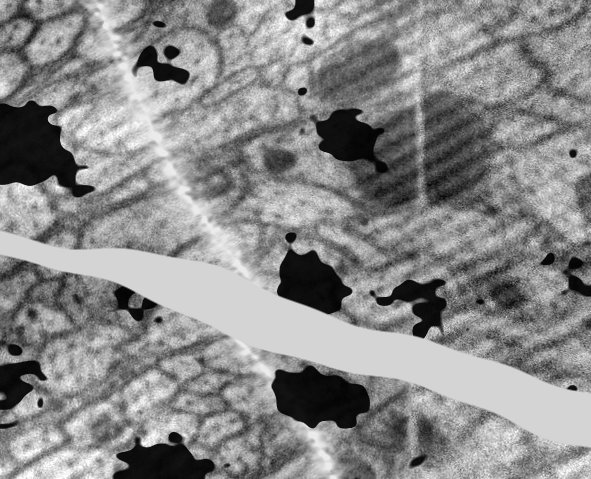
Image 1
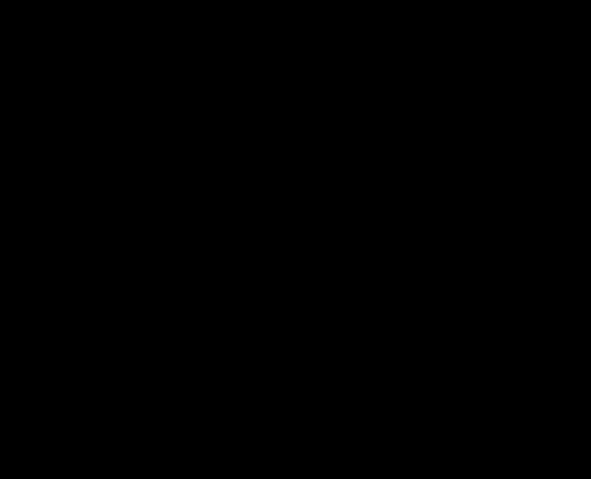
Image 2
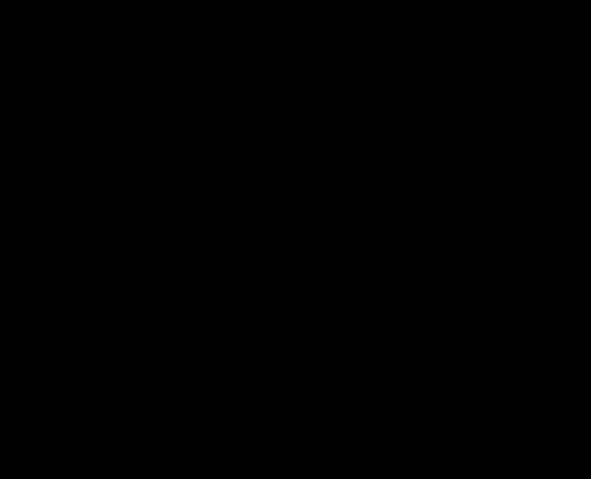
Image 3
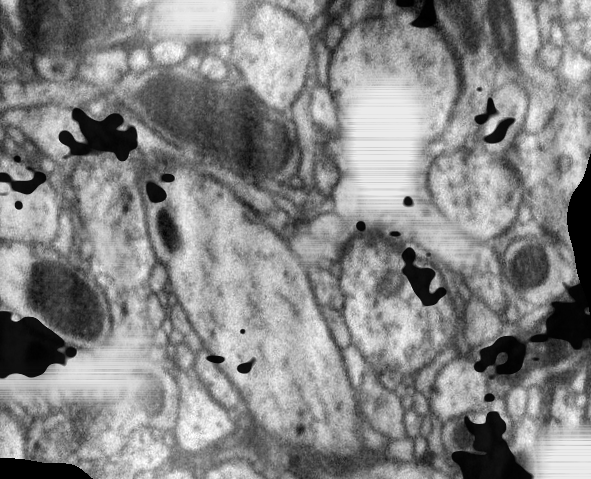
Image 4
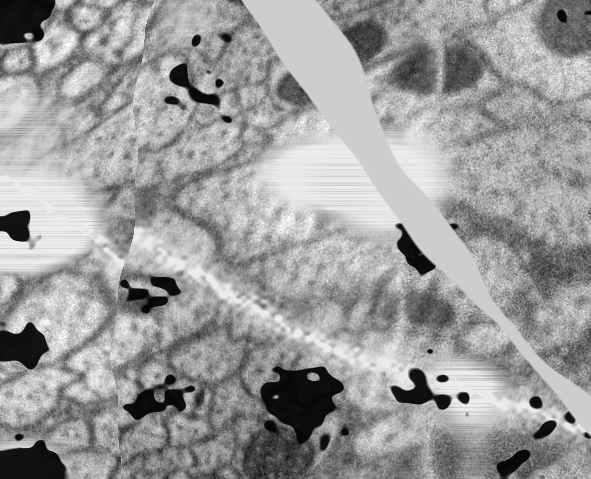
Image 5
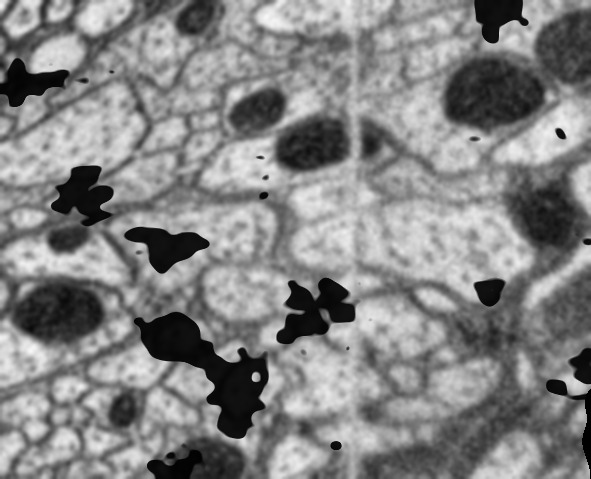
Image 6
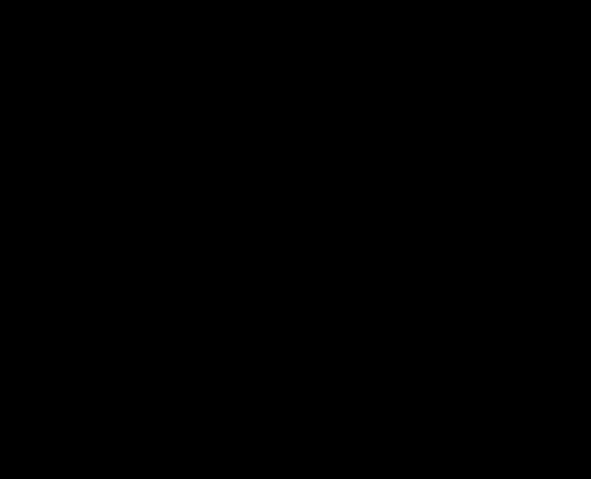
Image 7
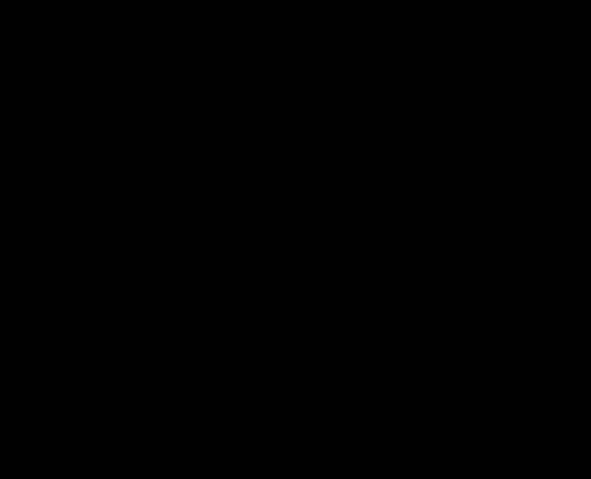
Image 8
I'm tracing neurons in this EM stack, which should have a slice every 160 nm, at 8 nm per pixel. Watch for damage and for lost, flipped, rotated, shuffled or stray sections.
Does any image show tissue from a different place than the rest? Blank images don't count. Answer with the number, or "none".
4

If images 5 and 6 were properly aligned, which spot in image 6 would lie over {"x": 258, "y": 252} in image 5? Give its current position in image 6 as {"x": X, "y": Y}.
{"x": 212, "y": 273}

